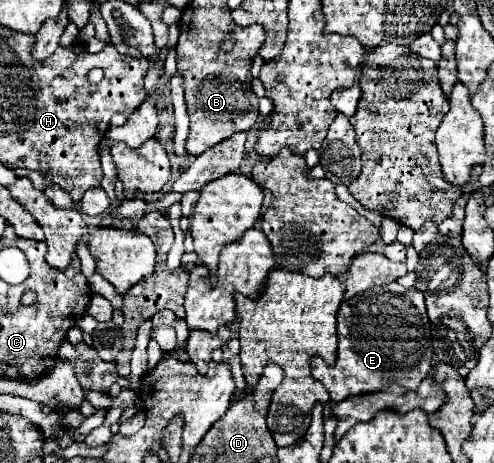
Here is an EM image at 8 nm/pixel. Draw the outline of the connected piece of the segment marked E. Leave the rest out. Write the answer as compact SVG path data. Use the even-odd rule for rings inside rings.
M397 283L363 291L345 301L337 311L339 349L333 365L311 359L311 375L325 385L333 403L347 397L379 391L391 383L417 389L431 371L431 323L425 313L423 293Z

